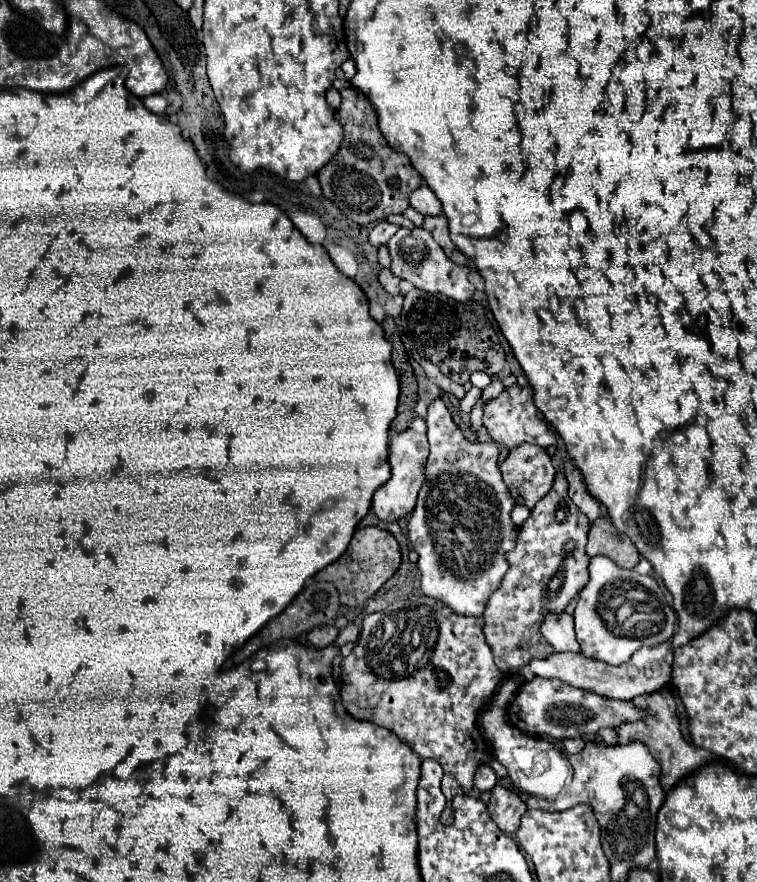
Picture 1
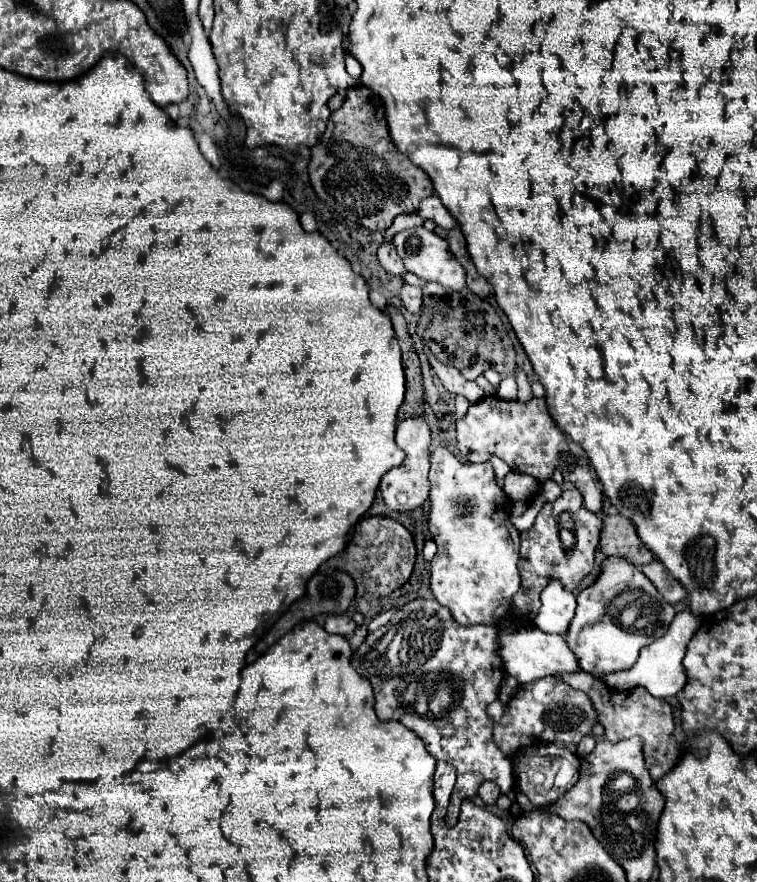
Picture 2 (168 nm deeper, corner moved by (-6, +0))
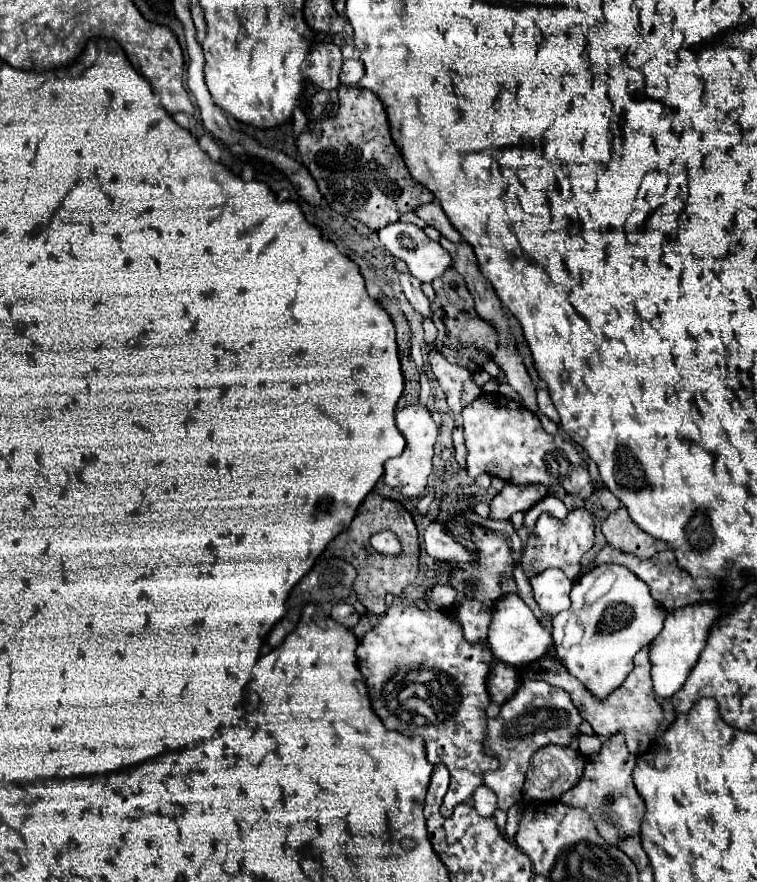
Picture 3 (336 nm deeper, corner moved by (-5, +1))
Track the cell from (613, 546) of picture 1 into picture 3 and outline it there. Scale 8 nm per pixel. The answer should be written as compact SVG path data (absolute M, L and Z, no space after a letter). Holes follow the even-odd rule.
M621 507L619 511L611 513L603 523L601 523L603 535L607 539L607 543L623 553L631 553L639 559L651 559L653 555L657 555L659 551L669 549L667 543L657 541L653 537L649 537L647 533L643 533L629 517L629 513L625 511L625 507Z

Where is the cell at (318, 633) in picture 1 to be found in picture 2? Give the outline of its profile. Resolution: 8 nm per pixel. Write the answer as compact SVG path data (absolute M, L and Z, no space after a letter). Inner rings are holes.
M332 614L326 618L326 624L324 624L326 632L332 632L332 634L342 634L342 636L352 636L352 632L356 630L356 622L352 618L348 618L346 614Z

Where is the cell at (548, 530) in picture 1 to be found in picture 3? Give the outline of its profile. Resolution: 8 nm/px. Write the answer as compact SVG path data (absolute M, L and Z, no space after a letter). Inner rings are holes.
M577 507L577 509L571 509L569 515L559 521L555 519L553 515L549 513L543 513L537 521L537 525L533 527L525 547L523 547L523 555L521 555L521 561L519 565L523 567L527 579L531 581L531 577L535 577L537 573L543 573L545 569L549 567L557 567L561 571L567 573L567 577L571 581L577 581L581 577L581 557L593 547L595 543L595 533L593 533L595 525L593 525L593 515L583 509L583 507Z

